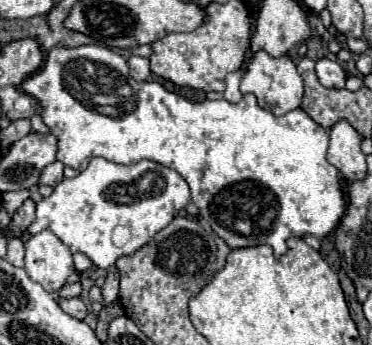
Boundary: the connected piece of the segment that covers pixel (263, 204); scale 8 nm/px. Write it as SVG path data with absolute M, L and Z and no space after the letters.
M61 45L53 47L47 53L45 63L41 65L41 69L23 81L23 89L25 89L25 93L33 95L41 103L43 121L51 129L51 133L57 135L57 139L59 139L57 161L61 161L63 165L73 167L77 171L83 171L89 165L89 159L93 159L93 157L105 157L105 159L109 159L113 163L123 163L123 165L131 165L131 163L149 159L149 161L157 161L157 163L161 163L165 167L175 169L189 183L193 203L199 207L199 215L207 223L211 223L211 229L231 249L269 245L273 249L275 259L279 259L281 255L287 253L287 239L291 239L291 237L305 237L305 235L313 235L313 237L323 239L325 235L329 235L339 225L341 217L345 215L345 197L343 197L343 191L341 191L339 171L325 159L325 155L327 155L327 141L329 141L327 129L323 129L321 125L317 125L303 109L295 109L295 111L289 111L289 113L277 117L271 111L263 109L257 103L257 97L253 93L243 95L243 99L239 103L229 103L225 99L221 99L221 101L209 101L209 99L205 99L205 101L191 101L191 99L187 99L183 95L177 95L177 93L167 91L157 81L143 81L143 83L135 81L129 75L129 71L127 71L127 61L121 55L117 55L115 51L111 51L107 47L101 47L101 45L81 45L81 47L75 47L75 49L61 47Z

